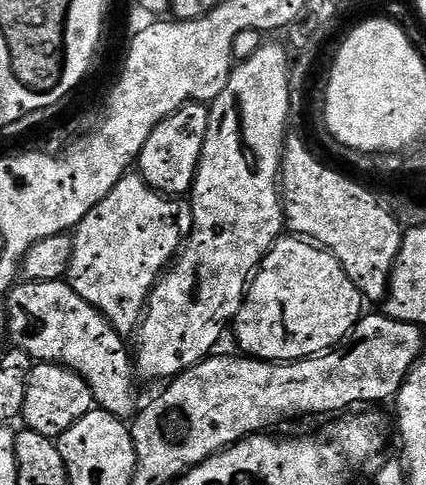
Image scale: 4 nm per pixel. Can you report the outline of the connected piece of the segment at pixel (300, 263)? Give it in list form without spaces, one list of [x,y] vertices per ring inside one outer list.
[[[279,237],[271,245],[269,253],[262,258],[262,266],[258,268],[256,274],[251,278],[250,286],[246,289],[246,297],[243,299],[238,310],[238,315],[232,324],[232,335],[234,331],[234,339],[238,342],[239,347],[237,347],[237,350],[256,359],[265,359],[267,363],[295,363],[297,359],[312,359],[315,355],[324,354],[331,347],[338,346],[364,314],[364,308],[362,308],[364,306],[364,300],[362,295],[356,289],[356,285],[352,285],[348,273],[344,273],[340,261],[331,251],[325,251],[323,247],[317,246],[301,237],[286,238]]]

